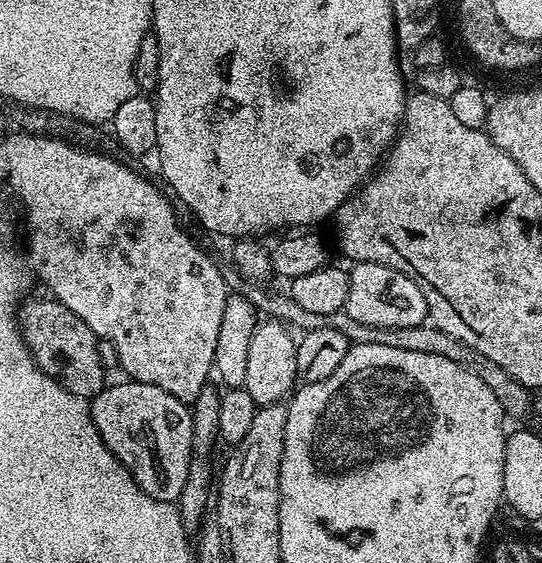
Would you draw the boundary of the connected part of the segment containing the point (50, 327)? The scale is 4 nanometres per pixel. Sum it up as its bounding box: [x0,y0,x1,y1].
[18,297,107,401]

